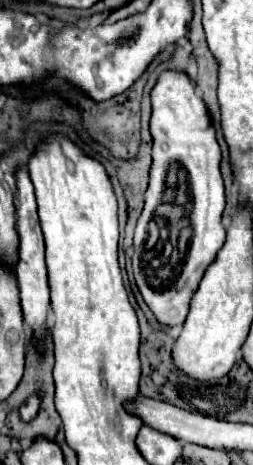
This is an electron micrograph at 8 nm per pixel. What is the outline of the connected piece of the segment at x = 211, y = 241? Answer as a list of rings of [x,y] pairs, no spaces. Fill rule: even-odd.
[[[176,70],[162,72],[152,90],[154,162],[146,204],[134,232],[132,272],[144,302],[156,320],[168,328],[184,324],[190,298],[226,240],[220,222],[226,204],[220,176],[222,156],[210,126],[210,114],[196,94],[194,82]]]

